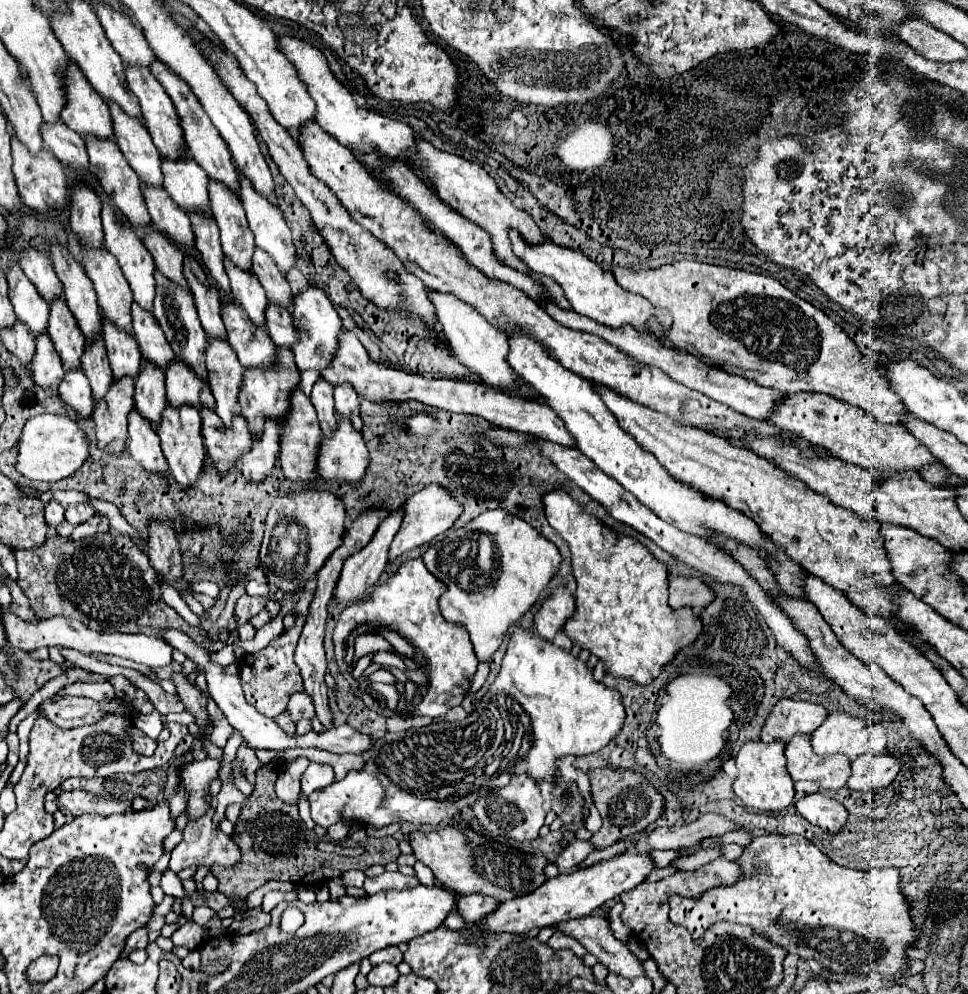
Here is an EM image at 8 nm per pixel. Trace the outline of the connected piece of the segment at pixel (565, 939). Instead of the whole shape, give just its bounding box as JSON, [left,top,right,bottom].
[547,932,587,959]

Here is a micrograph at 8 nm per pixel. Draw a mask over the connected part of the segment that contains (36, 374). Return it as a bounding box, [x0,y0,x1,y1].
[31,332,63,392]

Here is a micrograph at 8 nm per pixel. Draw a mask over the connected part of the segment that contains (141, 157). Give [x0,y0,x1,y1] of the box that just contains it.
[107,100,161,186]

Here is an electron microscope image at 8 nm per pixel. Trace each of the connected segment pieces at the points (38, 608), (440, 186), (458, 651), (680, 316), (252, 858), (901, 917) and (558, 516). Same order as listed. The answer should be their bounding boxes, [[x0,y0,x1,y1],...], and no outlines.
[[15,532,223,653],[417,138,571,310],[333,560,479,716],[613,260,907,424],[211,764,365,912],[671,834,921,976],[543,490,701,684]]

